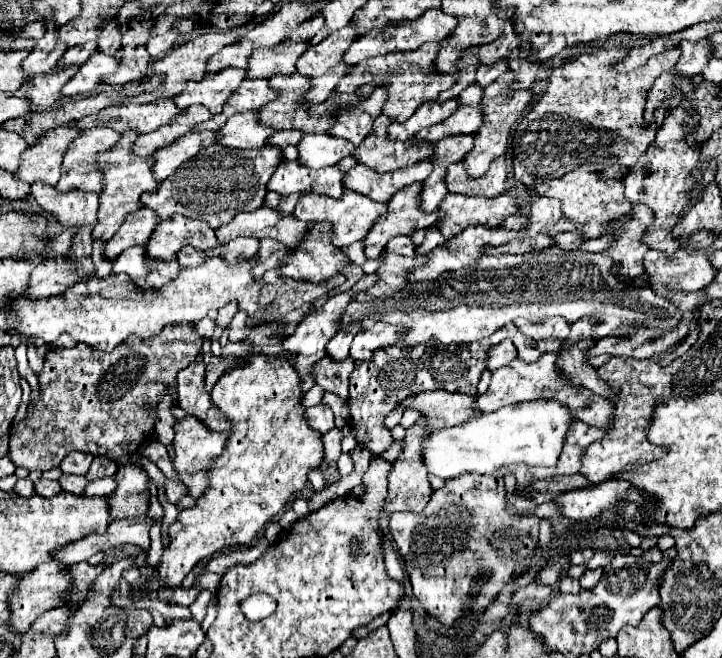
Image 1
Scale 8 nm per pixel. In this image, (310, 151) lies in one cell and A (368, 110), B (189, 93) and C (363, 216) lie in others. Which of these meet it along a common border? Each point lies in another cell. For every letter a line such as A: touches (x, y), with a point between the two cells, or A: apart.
A: touches (343, 138)
B: apart
C: apart

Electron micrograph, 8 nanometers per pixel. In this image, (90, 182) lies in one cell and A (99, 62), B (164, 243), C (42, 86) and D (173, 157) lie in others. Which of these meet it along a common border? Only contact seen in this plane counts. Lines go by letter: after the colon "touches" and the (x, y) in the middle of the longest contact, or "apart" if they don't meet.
A: apart
B: apart
C: apart
D: apart

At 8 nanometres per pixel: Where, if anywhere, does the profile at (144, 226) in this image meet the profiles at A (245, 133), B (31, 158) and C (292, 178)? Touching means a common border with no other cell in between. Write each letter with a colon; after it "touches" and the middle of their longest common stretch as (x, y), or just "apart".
A: apart
B: apart
C: apart

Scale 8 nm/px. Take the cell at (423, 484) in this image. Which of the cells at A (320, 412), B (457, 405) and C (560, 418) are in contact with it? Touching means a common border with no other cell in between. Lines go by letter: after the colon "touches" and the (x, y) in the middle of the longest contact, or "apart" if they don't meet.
A: apart
B: touches (425, 424)
C: touches (423, 455)

